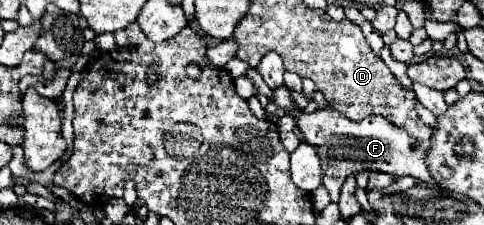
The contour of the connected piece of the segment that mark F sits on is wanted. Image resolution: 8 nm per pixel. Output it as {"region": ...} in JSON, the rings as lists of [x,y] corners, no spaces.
{"region":[[[286,84],[274,90],[274,104],[284,110],[284,114],[290,114],[296,118],[296,124],[302,132],[304,142],[316,148],[320,160],[322,160],[322,170],[324,176],[330,176],[334,180],[322,180],[326,190],[330,192],[330,200],[338,202],[340,188],[346,180],[346,176],[360,172],[360,170],[378,170],[378,172],[388,172],[396,178],[400,176],[414,176],[420,182],[434,182],[428,174],[428,168],[424,164],[424,152],[430,146],[428,142],[418,142],[412,140],[408,132],[392,124],[390,120],[382,116],[370,116],[360,122],[350,122],[344,118],[340,112],[336,112],[332,106],[314,110],[314,112],[304,112],[296,100],[292,98],[294,90],[290,90]]]}

